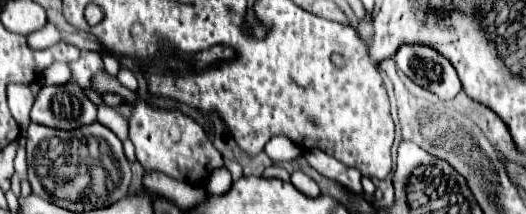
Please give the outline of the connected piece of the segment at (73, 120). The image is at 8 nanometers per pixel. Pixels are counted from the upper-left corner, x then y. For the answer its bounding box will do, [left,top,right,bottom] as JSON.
[30,82,98,130]

